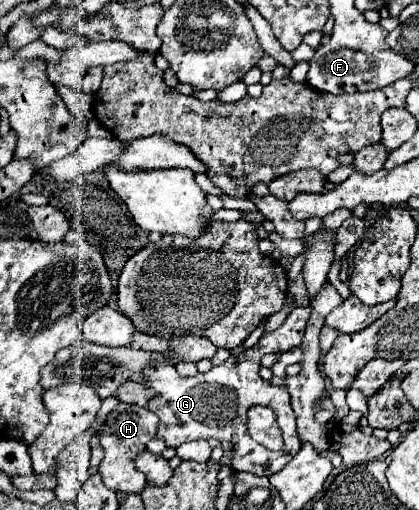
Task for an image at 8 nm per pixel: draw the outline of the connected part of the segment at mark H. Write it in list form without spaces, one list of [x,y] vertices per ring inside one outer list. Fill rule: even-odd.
[[[118,403],[110,413],[108,419],[100,431],[100,445],[104,449],[104,459],[98,467],[102,481],[112,489],[112,491],[122,491],[122,493],[142,493],[144,489],[144,475],[136,471],[134,459],[140,455],[150,439],[156,435],[156,415],[152,415],[148,409],[138,407],[138,405],[128,405],[128,403]]]

